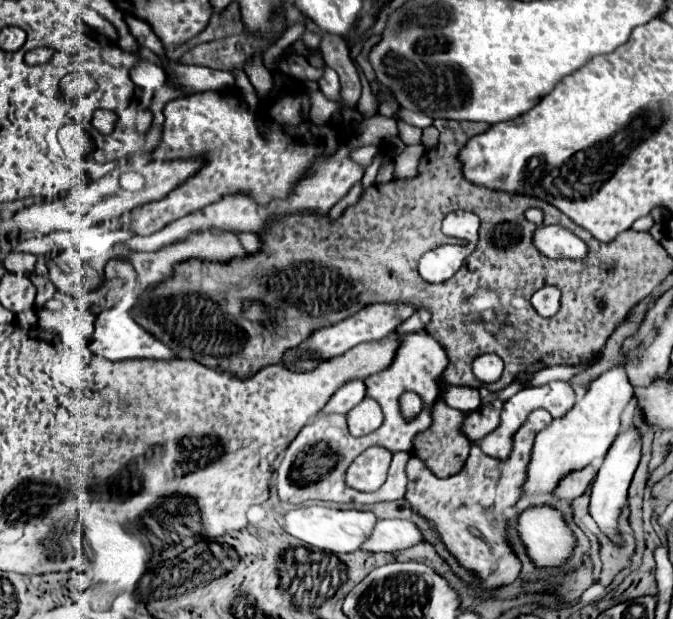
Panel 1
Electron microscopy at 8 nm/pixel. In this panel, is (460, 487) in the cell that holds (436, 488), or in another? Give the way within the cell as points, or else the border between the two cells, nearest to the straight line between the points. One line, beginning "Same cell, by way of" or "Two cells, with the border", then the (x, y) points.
Same cell, by way of (448, 492)

